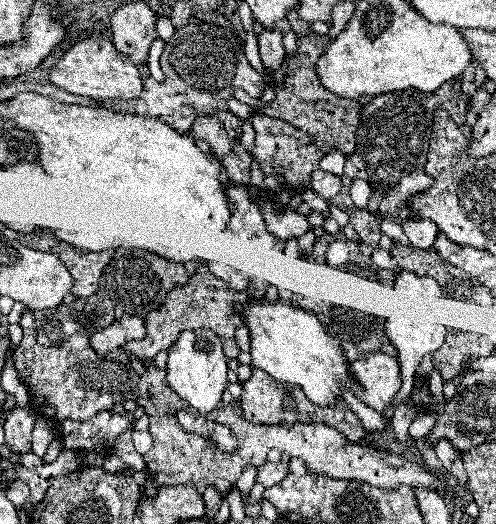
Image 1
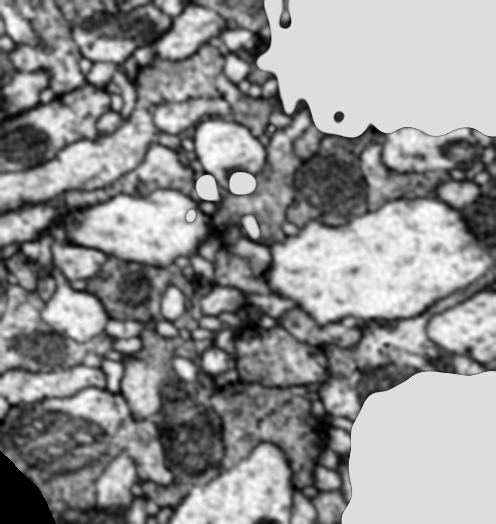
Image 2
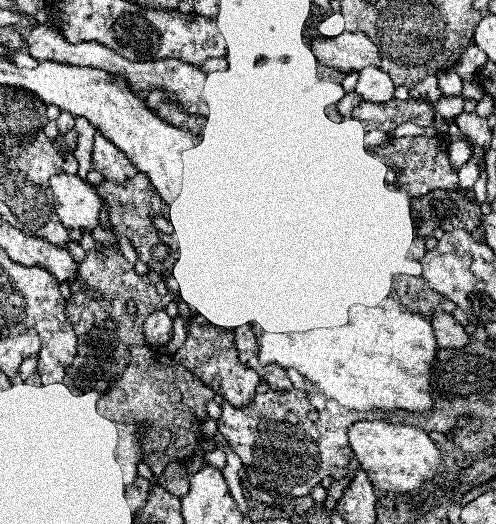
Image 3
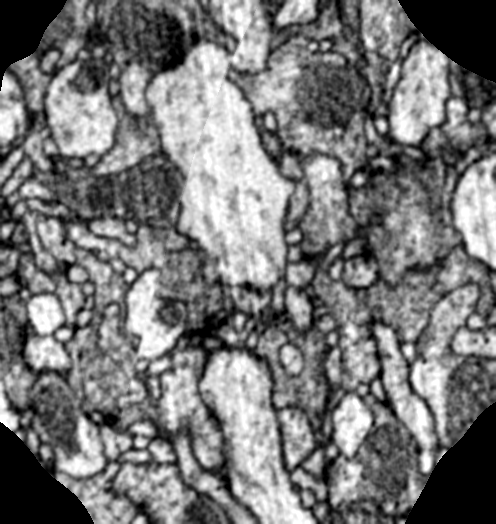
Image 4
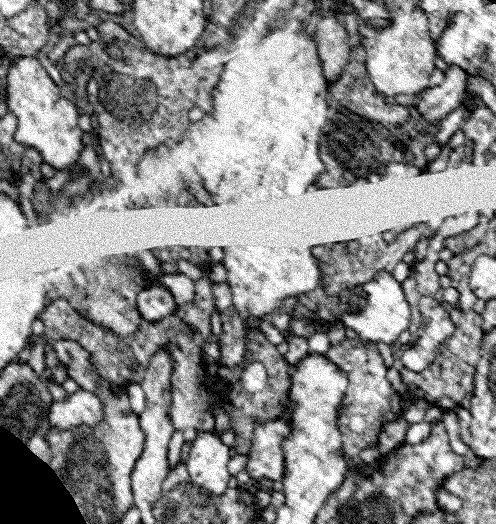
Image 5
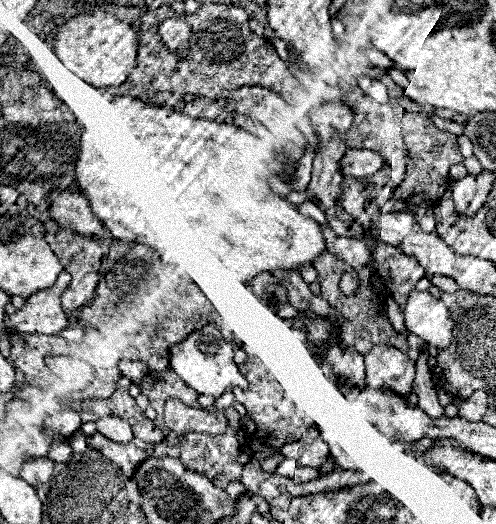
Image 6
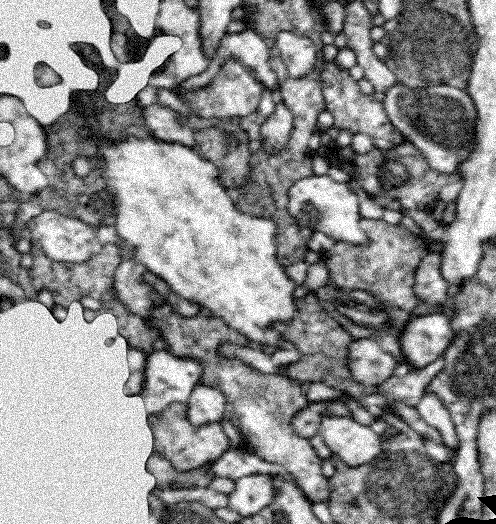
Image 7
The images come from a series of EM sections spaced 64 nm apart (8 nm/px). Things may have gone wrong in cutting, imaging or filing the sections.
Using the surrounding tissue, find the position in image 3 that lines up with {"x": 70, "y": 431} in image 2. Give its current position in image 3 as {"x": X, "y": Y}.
{"x": 3, "y": 291}

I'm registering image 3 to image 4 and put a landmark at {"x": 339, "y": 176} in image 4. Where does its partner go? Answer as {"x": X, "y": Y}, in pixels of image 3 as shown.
{"x": 227, "y": 397}

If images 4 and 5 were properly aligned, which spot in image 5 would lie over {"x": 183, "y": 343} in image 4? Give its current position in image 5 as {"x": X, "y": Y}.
{"x": 352, "y": 331}

